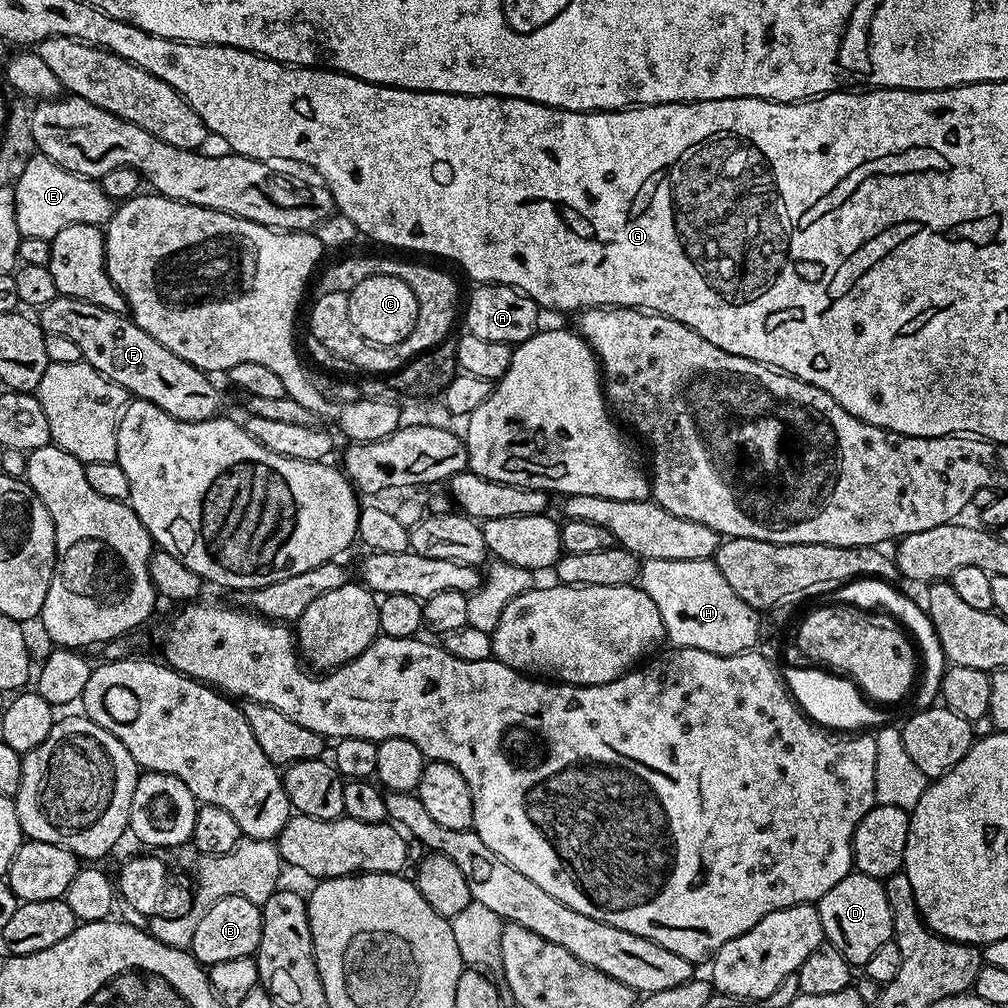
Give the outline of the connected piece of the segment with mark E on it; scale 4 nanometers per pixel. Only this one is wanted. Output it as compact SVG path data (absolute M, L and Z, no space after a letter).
M39 154L30 158L26 170L22 170L22 178L16 180L12 197L20 236L46 241L51 241L58 230L71 224L107 225L114 211L114 202L100 189L95 179L74 174Z

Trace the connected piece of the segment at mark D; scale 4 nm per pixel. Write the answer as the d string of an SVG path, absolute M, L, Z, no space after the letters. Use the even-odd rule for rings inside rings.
M855 870L848 873L834 890L818 901L820 921L827 943L832 944L853 966L863 966L886 941L892 939L892 915L890 902L886 902L886 890L881 881Z

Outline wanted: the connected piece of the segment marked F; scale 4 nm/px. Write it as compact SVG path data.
M57 294L54 302L46 302L46 306L42 306L38 310L38 323L48 336L78 342L78 350L83 363L94 366L94 370L98 370L103 376L125 388L129 397L154 402L154 406L166 410L166 414L179 420L211 420L221 411L220 392L212 385L213 377L190 362L178 358L178 354L166 350L166 346L162 346L162 342L150 338L150 334L146 334L146 330L142 330L142 326L134 323L131 315L106 310L102 306L94 306L94 302L82 302L78 298Z

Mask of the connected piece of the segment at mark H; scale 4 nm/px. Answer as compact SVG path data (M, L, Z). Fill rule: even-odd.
M715 559L683 560L682 562L645 560L640 566L638 584L646 594L650 594L650 598L654 598L654 606L658 606L658 614L662 614L667 639L672 640L673 645L706 650L719 656L736 656L740 652L755 649L756 640L761 639L757 609L742 602L742 598L734 594L730 582L722 578L722 570L718 570Z

